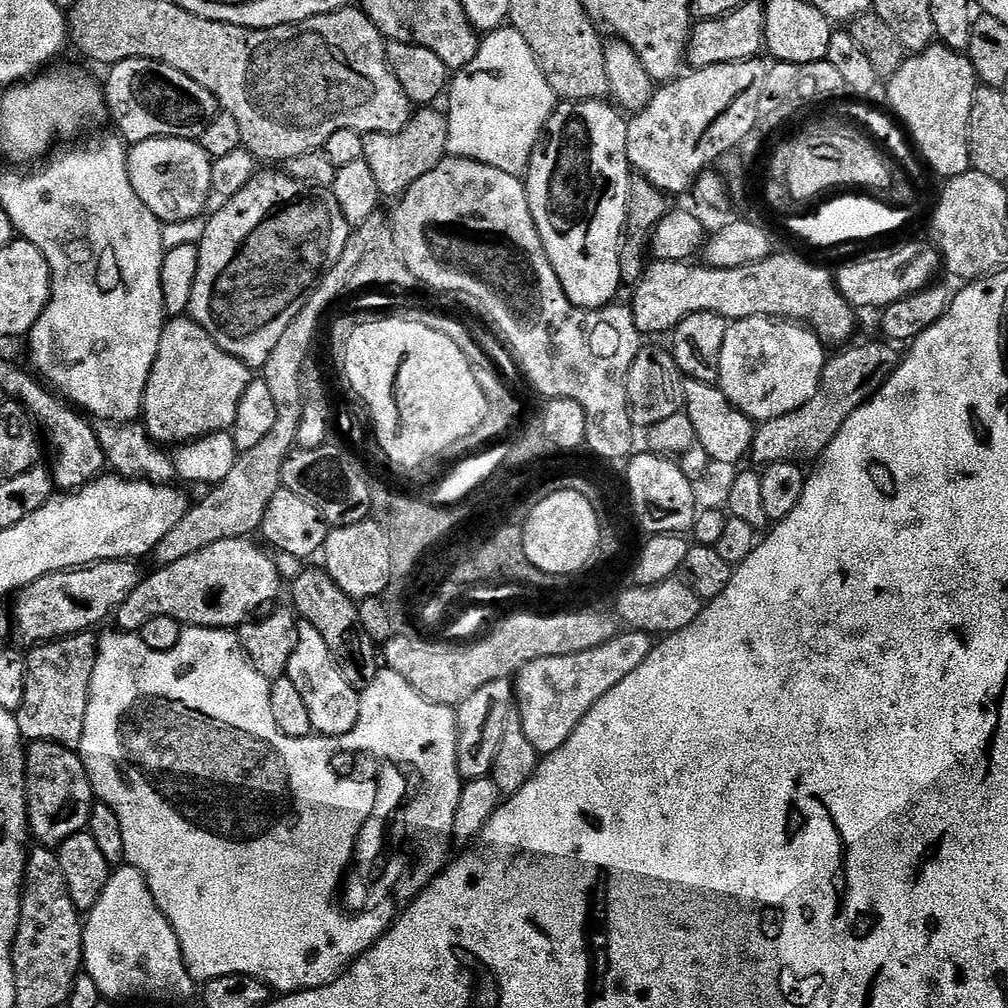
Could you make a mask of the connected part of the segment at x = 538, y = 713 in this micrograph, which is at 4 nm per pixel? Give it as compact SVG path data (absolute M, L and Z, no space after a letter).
M635 630L621 631L610 642L598 646L594 650L586 650L582 654L562 654L554 658L538 658L526 666L522 666L514 677L514 704L520 710L522 718L522 730L526 730L526 738L534 745L534 750L541 754L547 754L558 750L570 738L570 734L582 722L582 718L594 707L601 698L622 678L626 678L652 653L654 640L647 632Z

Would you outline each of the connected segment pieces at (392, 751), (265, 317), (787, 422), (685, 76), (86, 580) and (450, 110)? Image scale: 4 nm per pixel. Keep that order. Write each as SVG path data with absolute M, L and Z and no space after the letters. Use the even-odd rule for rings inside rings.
M188 626L181 631L174 648L165 652L151 649L140 634L111 631L104 637L101 635L96 646L86 726L82 730L78 755L84 762L99 803L110 806L110 810L118 814L124 859L147 878L154 902L172 924L190 978L207 982L236 972L239 976L253 976L276 994L305 992L334 982L356 957L370 951L387 932L398 915L392 908L401 911L396 904L372 904L376 912L356 912L356 860L360 860L360 856L368 856L368 852L376 852L376 844L380 844L380 840L392 840L392 844L384 844L384 856L395 857L392 864L404 864L404 896L408 896L408 892L419 896L449 863L448 847L454 844L454 814L458 814L458 802L465 785L458 770L456 708L450 704L430 702L418 694L402 674L384 666L376 673L374 682L363 689L360 717L354 730L341 736L313 734L306 738L290 738L282 734L282 730L278 730L278 722L274 722L274 714L270 710L270 681L254 670L235 631ZM388 828L396 828L396 836L384 836Z
M280 170L280 172L257 171L249 184L242 186L242 190L238 190L238 194L227 197L221 204L224 205L212 216L209 215L206 231L197 244L199 250L198 274L194 278L193 293L190 294L190 306L187 313L192 320L198 322L198 326L202 326L202 330L206 330L206 334L210 334L210 338L214 338L214 342L218 342L218 346L222 346L222 350L226 350L226 354L234 354L234 358L238 358L249 368L256 370L268 361L270 354L274 354L274 346L282 339L282 334L286 334L286 326L290 326L294 322L294 318L298 318L298 314L304 309L305 297L311 293L320 277L338 262L342 250L346 250L346 246L350 243L350 236L348 236L350 225L342 214L336 201L336 195L332 191L304 184L301 180L295 180L284 170Z
M879 343L860 344L857 348L848 346L837 351L840 353L824 365L824 373L814 398L810 398L798 410L763 421L757 427L756 437L752 439L751 459L756 459L760 466L767 466L787 460L815 461L823 456L828 443L835 438L838 430L842 430L846 418L871 400L900 365L901 353L896 353L897 349L891 343Z
M757 58L722 62L718 66L685 71L676 80L661 83L647 106L628 120L629 165L665 194L684 192L691 184L693 187L701 171L693 158L702 134L731 106L740 88L748 88L757 77L766 80L769 65L762 61Z
M98 560L95 564L88 564L84 568L68 568L65 572L51 572L46 574L42 578L38 578L32 584L27 584L22 589L19 589L15 593L14 599L11 601L12 608L10 607L10 619L14 625L15 635L21 636L24 640L29 640L29 645L35 646L38 644L43 644L50 640L59 640L62 636L72 636L76 632L87 632L89 630L95 629L95 624L100 624L104 619L111 617L115 613L116 608L122 601L126 598L130 598L130 594L135 590L141 582L142 571L140 572L139 563L133 562L132 560Z
M501 26L481 39L478 54L474 54L474 62L459 69L451 77L446 92L447 100L448 156L477 160L486 166L494 166L494 170L506 170L506 174L519 177L527 173L532 151L541 143L548 120L558 103L557 94L541 70L526 38L522 38L518 29L511 26Z

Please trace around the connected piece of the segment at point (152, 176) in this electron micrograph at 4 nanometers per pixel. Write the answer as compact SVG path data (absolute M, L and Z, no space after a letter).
M165 136L162 140L147 140L141 144L131 145L128 153L128 173L130 182L146 202L146 206L164 224L170 222L182 222L201 215L208 204L208 196L212 192L212 157L202 150L202 146L195 140L179 140L173 136Z

